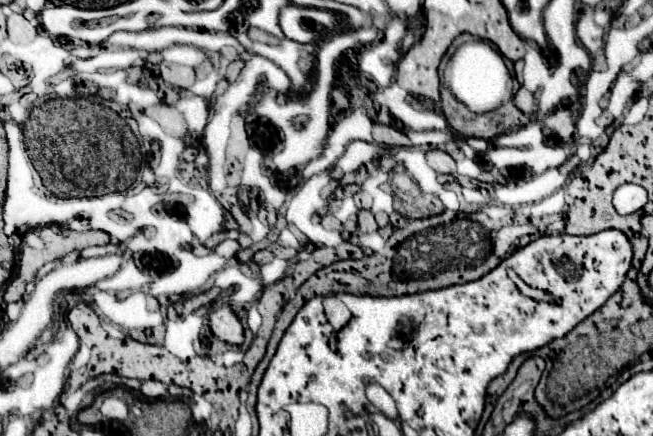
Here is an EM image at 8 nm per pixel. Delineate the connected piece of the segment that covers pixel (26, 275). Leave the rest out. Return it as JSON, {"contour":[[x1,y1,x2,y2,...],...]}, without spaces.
{"contour":[[49,224,49,226,43,226,43,228,35,228,31,232,27,232,23,236,23,244,21,244,21,262,19,262,19,272,17,276,7,284,5,288,5,294,3,294,3,300,5,302,17,302,21,300,23,292,25,292,25,286,35,278,37,270,47,264,47,262,53,262,53,260,59,260,63,258,65,254,73,252,73,250,83,250,87,246,99,246,99,244,109,244,109,236,105,232,73,232,65,226,57,226,57,224]]}

